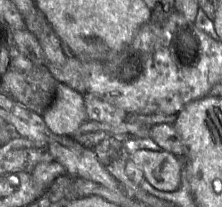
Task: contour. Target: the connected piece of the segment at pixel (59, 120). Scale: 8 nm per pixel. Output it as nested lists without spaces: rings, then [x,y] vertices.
[[[58,83],[55,97],[42,116],[53,133],[73,136],[87,119],[84,97],[67,84]]]

